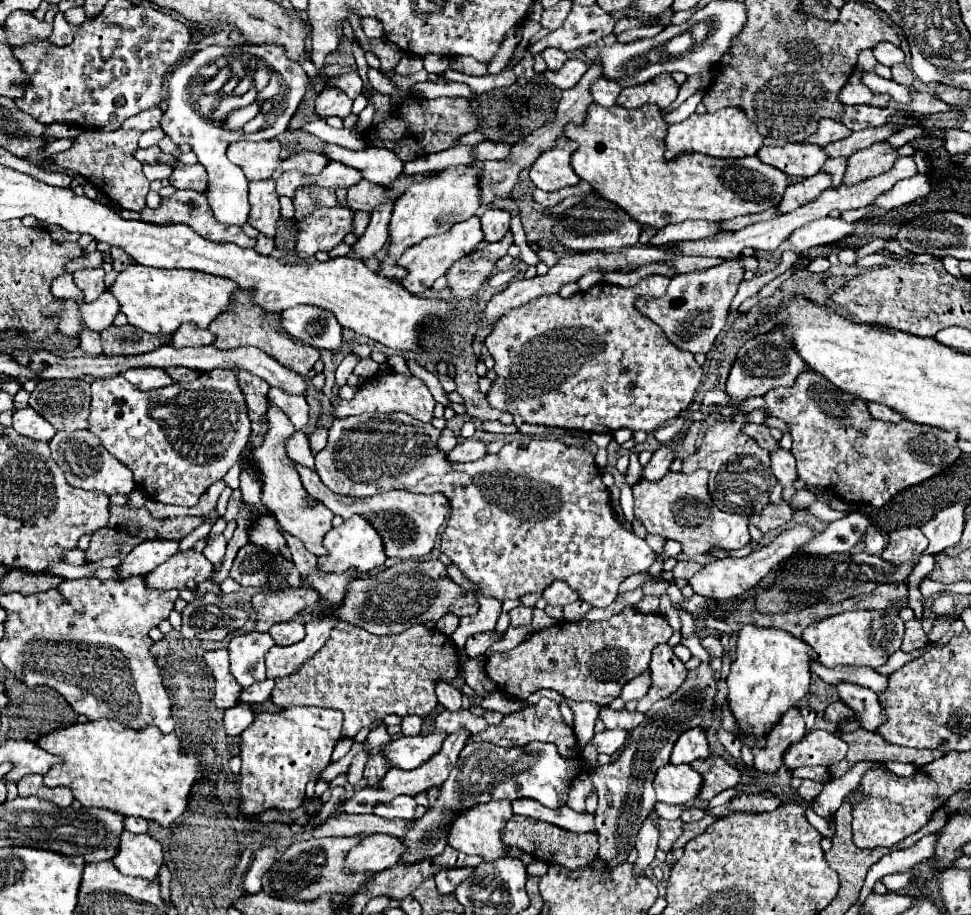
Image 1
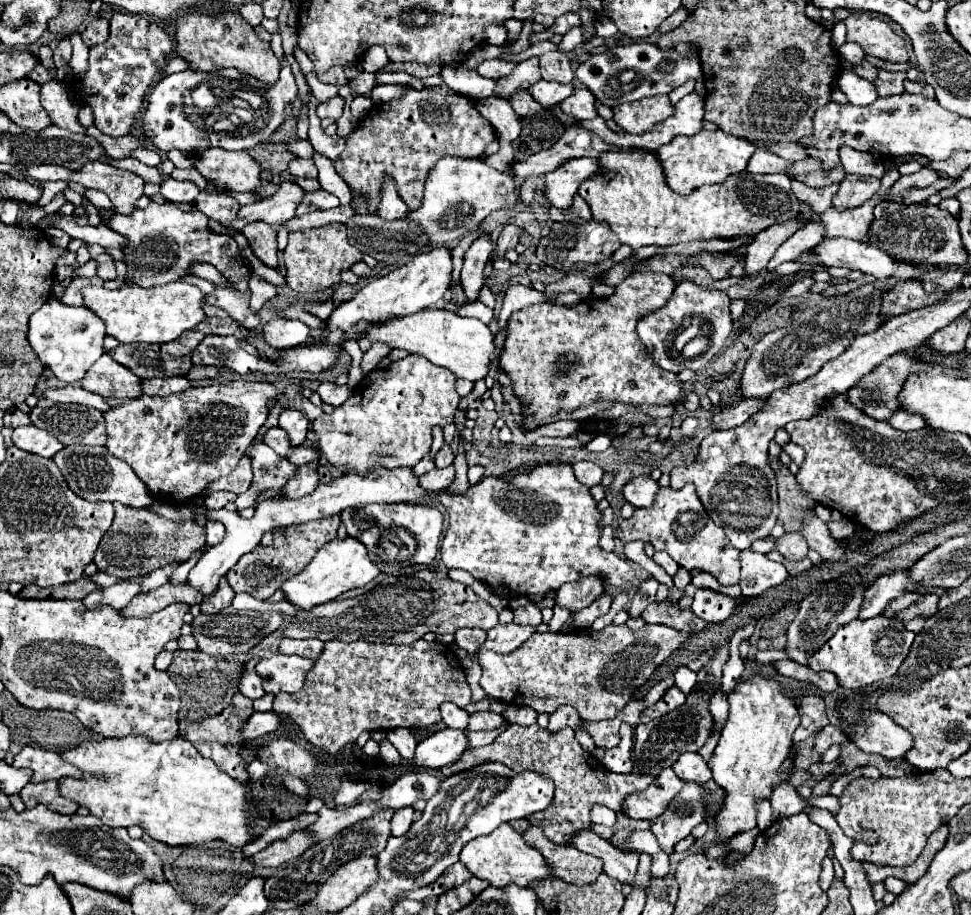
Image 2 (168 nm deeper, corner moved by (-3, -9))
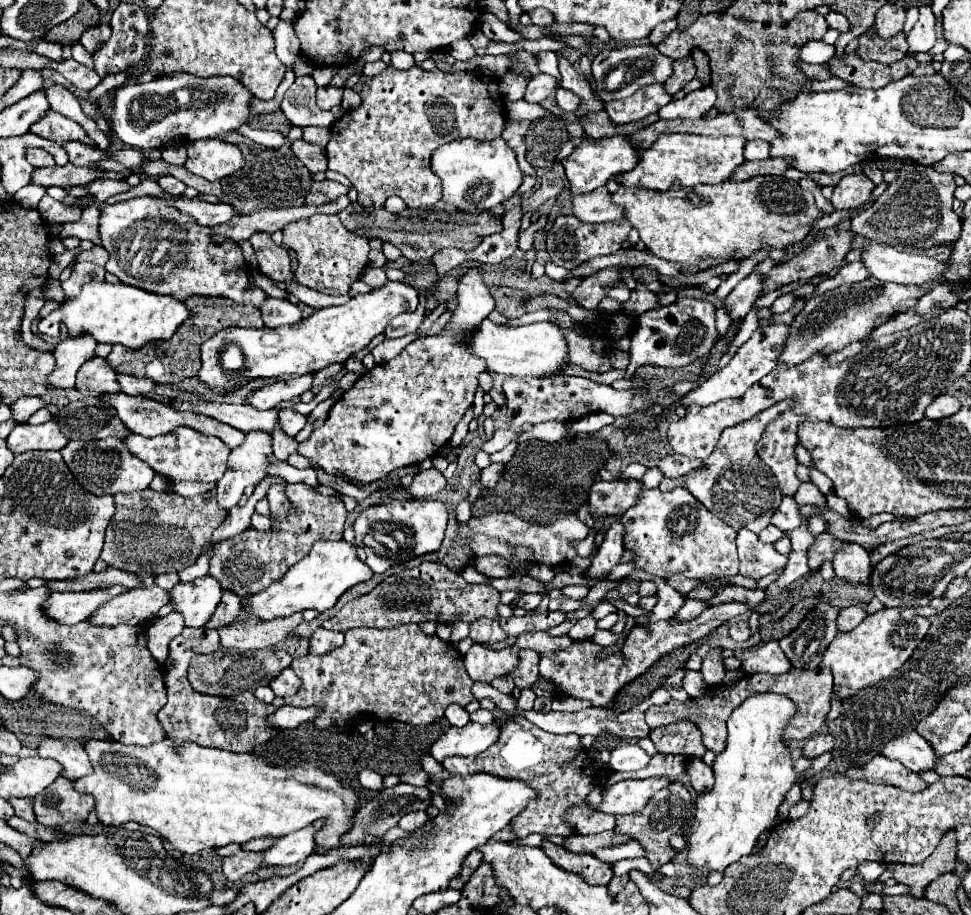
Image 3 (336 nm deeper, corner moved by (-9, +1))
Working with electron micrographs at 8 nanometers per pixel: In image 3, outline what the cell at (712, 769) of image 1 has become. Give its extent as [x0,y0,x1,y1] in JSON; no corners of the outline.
[615,783,693,871]

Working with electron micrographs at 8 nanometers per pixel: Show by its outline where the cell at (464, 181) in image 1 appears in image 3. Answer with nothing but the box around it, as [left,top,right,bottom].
[431,137,523,211]

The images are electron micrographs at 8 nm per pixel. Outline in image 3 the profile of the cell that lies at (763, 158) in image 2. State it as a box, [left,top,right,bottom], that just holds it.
[745,141,767,161]

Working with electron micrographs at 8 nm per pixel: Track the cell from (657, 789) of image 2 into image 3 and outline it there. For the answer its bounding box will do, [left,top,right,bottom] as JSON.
[593,777,669,815]

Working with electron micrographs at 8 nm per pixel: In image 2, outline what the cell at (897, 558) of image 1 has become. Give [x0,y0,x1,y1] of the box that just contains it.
[859,567,947,619]

